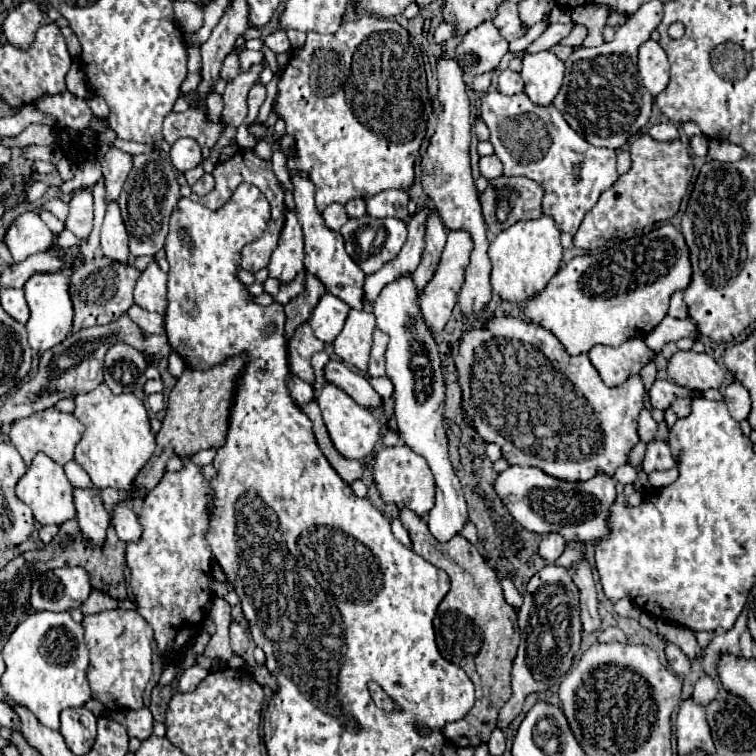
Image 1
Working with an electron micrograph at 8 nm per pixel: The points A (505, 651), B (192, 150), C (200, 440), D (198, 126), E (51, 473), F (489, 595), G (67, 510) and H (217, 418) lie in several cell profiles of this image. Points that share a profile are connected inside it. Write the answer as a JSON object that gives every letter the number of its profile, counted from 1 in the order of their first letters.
{"A":1,"B":2,"C":3,"D":4,"E":5,"F":1,"G":5,"H":3}

